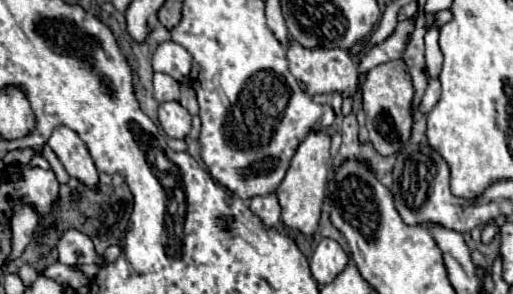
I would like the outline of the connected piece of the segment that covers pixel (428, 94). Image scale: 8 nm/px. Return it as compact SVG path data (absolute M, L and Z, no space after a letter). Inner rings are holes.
M429 78L429 86L421 98L421 112L429 114L433 110L433 106L439 102L439 98L441 98L441 84L439 84L439 80Z

